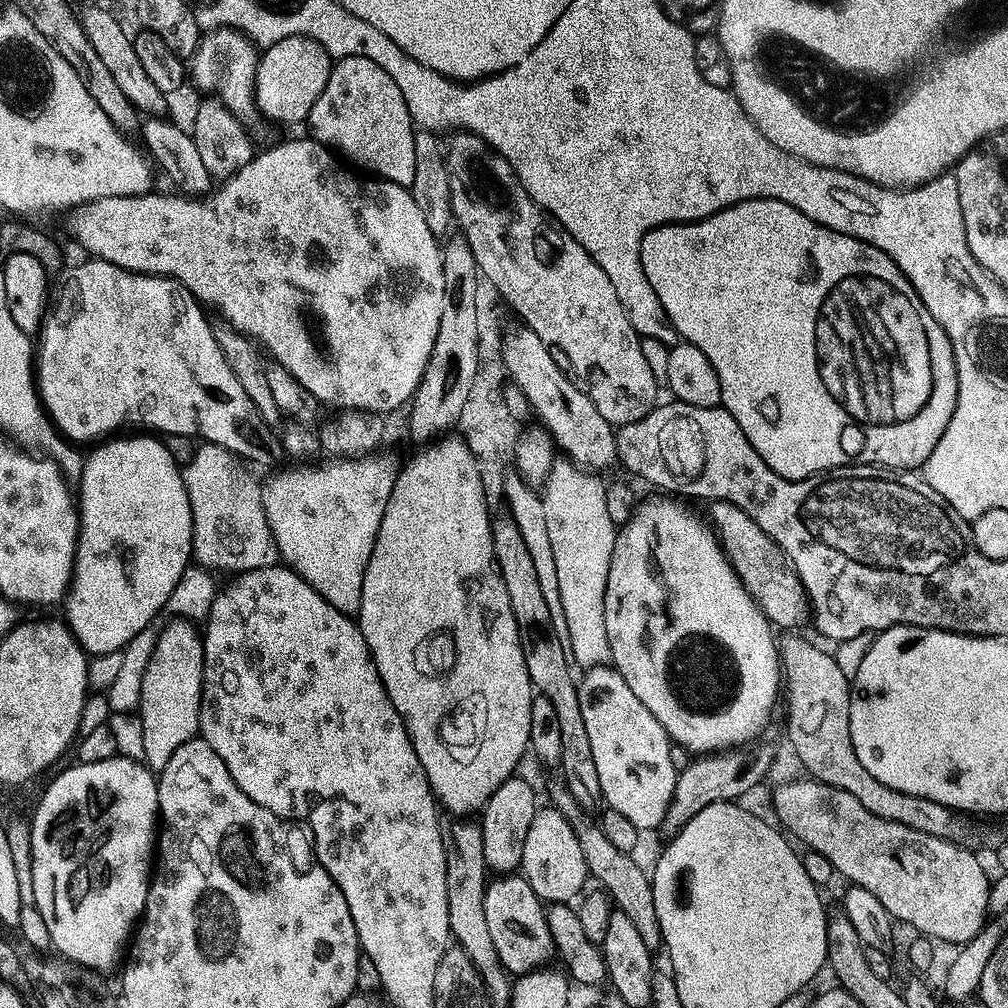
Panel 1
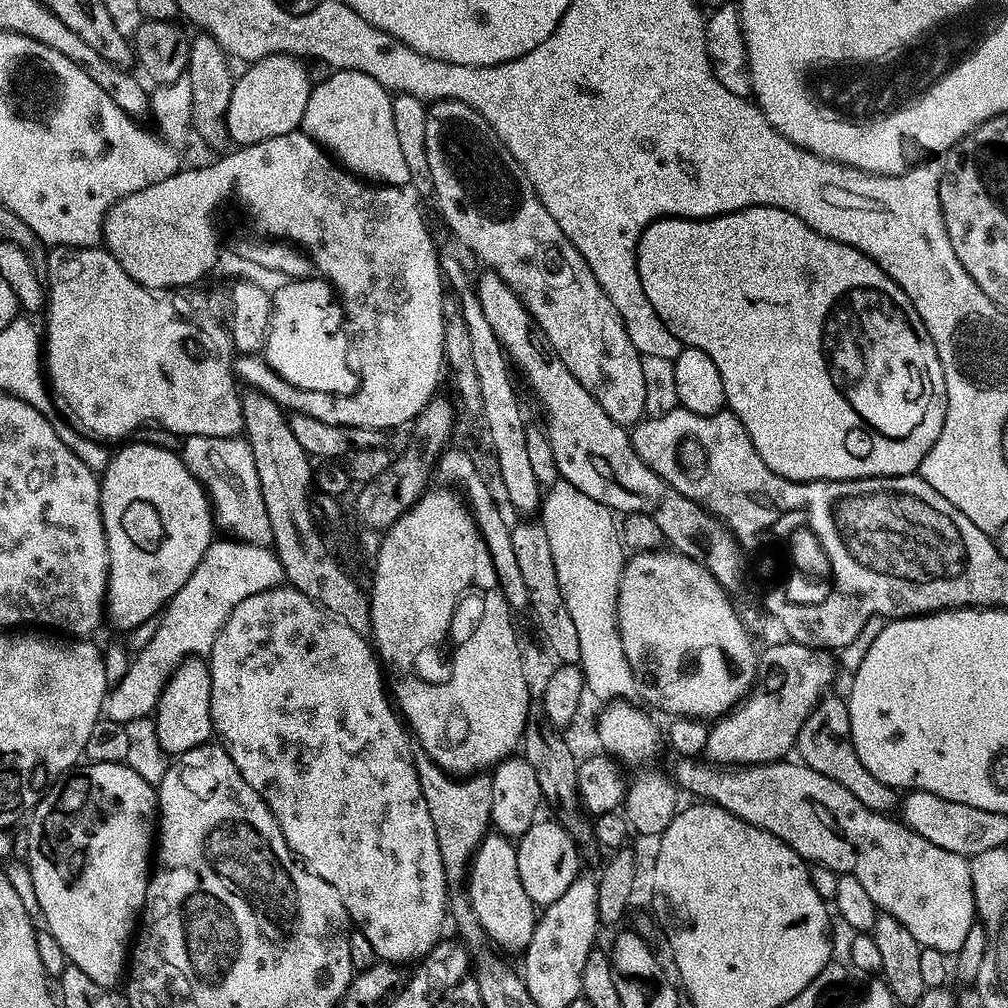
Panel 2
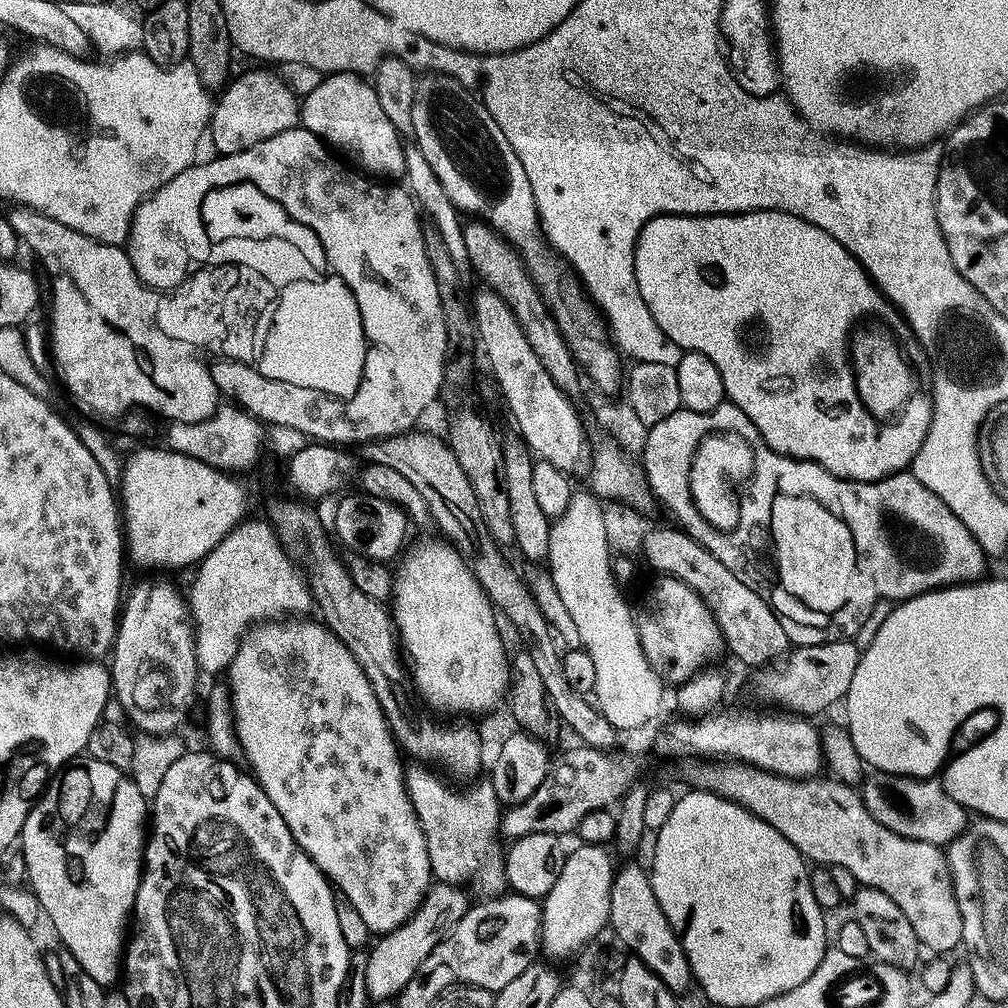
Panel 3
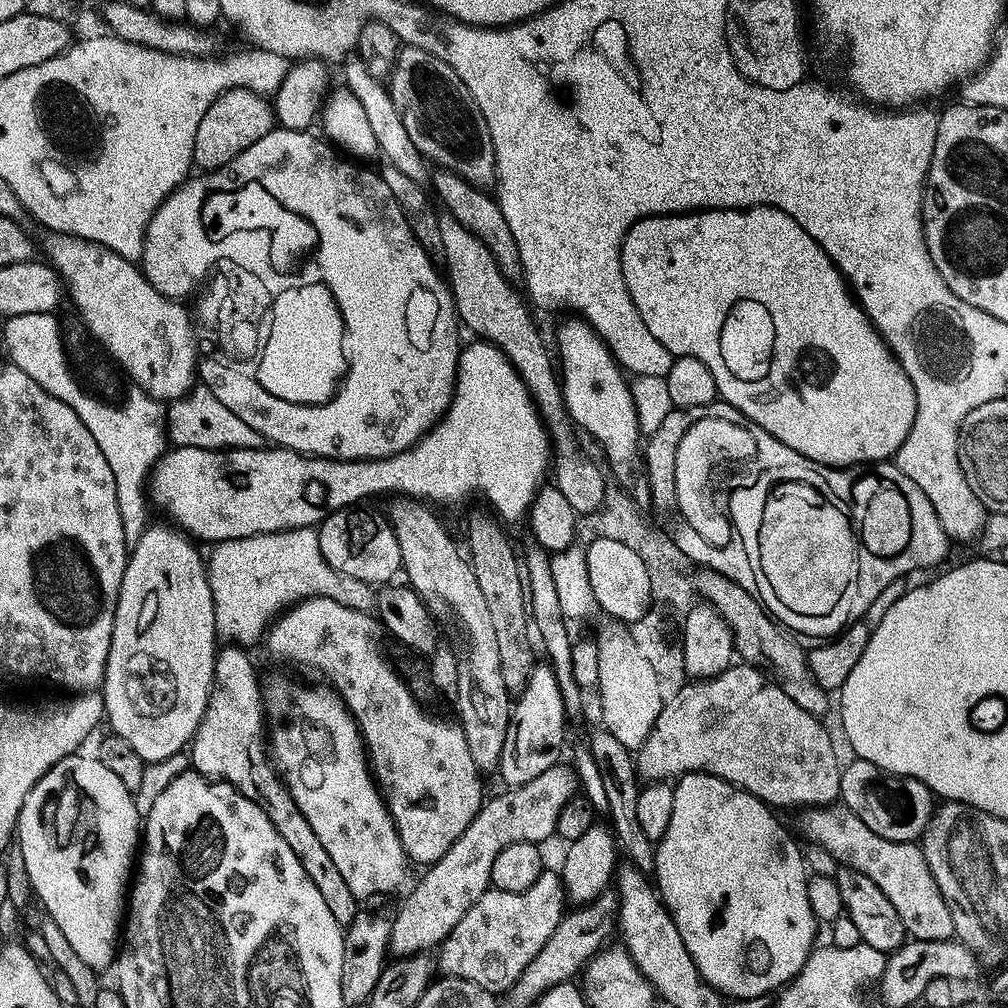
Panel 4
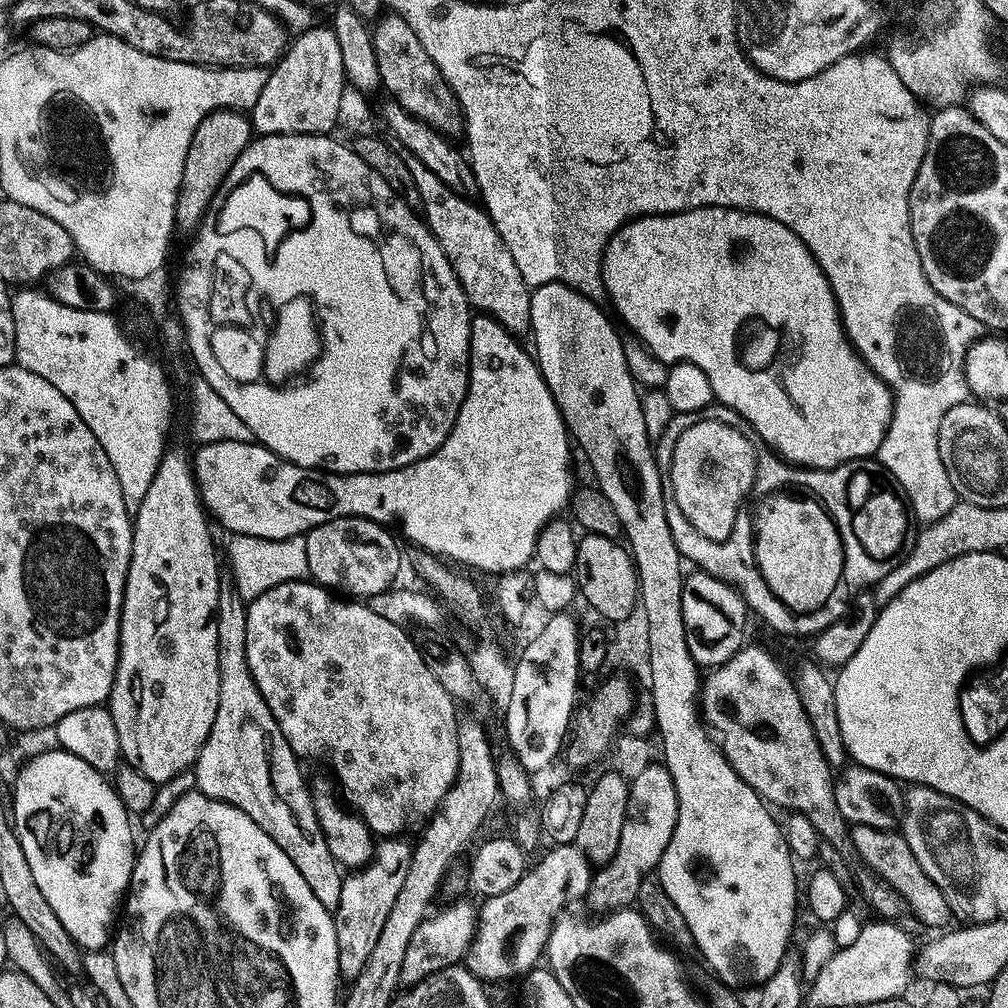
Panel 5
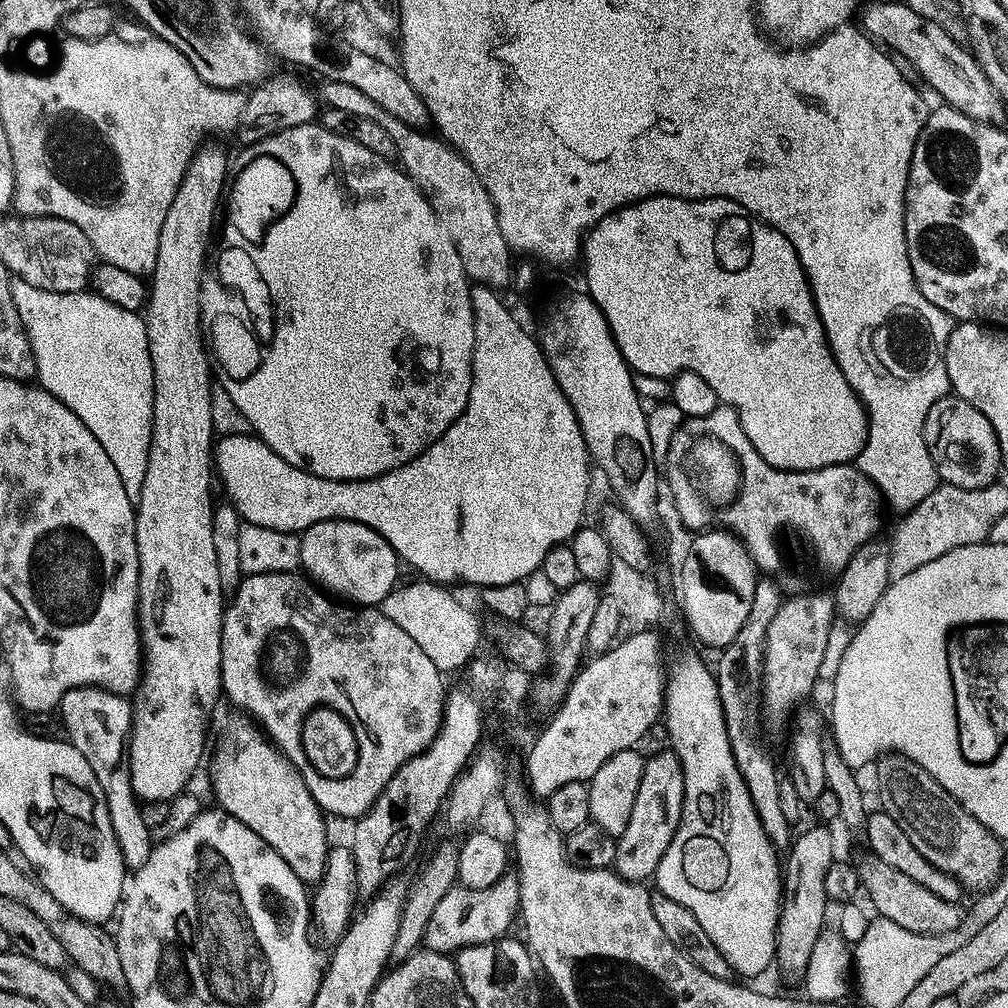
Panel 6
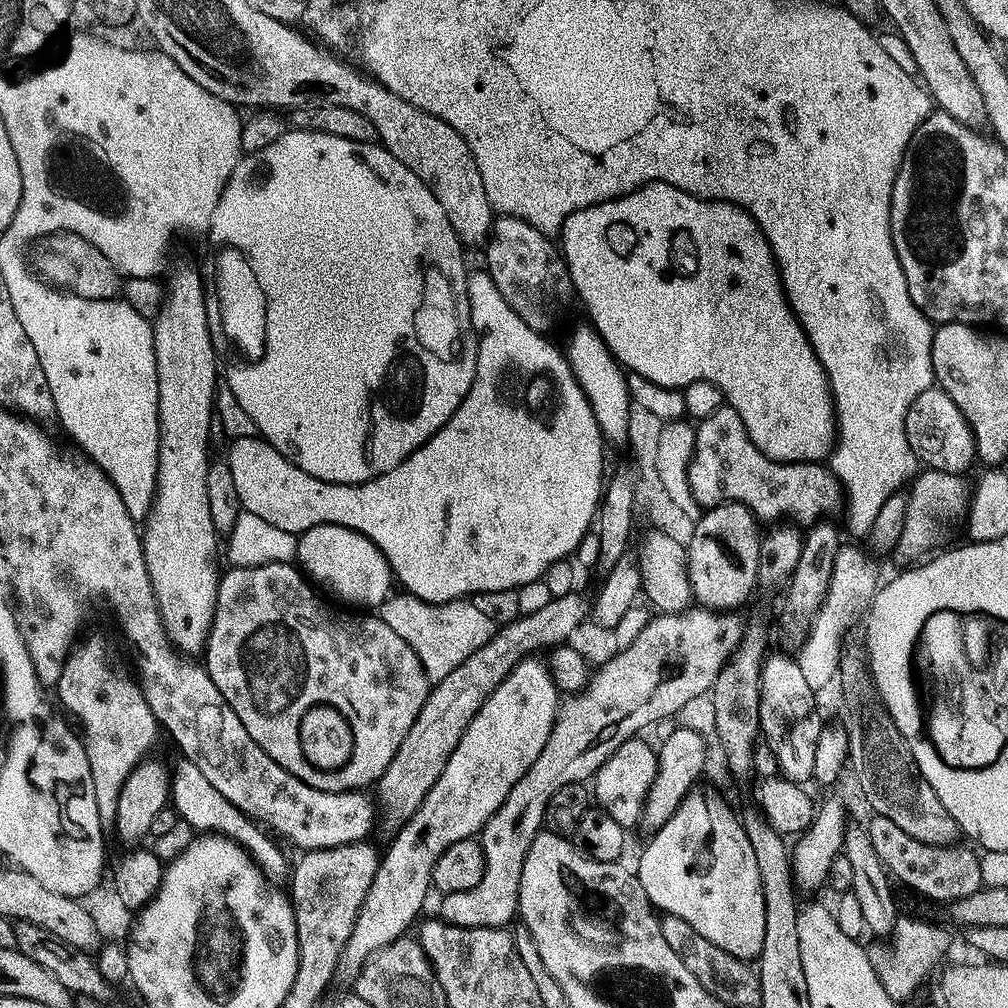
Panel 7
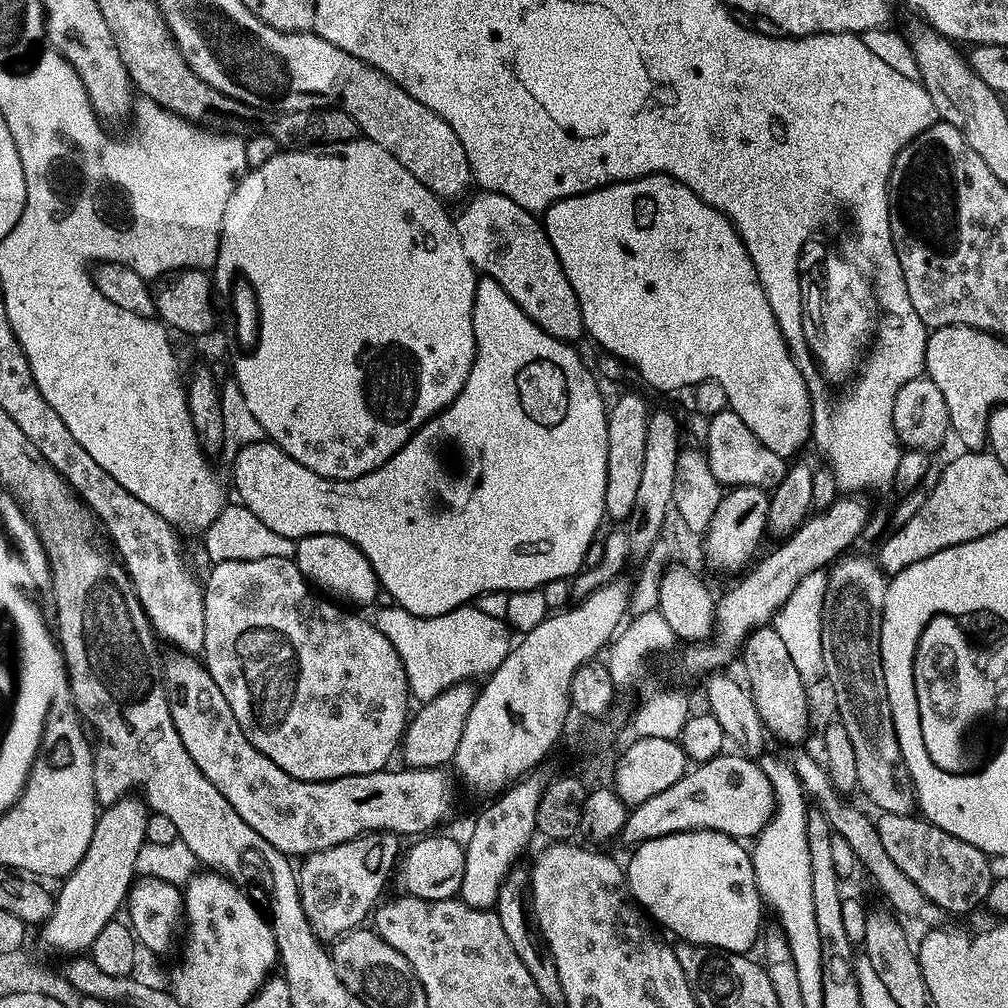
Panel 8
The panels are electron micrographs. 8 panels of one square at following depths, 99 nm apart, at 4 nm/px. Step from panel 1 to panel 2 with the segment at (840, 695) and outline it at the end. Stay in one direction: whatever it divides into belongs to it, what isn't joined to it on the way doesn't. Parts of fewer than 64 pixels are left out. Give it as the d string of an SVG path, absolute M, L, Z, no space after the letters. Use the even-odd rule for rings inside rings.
M827 696L813 704L808 717L801 723L794 745L795 751L800 751L799 759L810 766L810 770L818 770L818 774L826 774L826 778L838 782L838 786L846 786L846 790L850 790L850 794L854 794L854 798L858 798L858 802L862 802L862 806L871 812L891 813L891 808L895 809L898 804L897 789L878 782L878 778L874 778L874 774L862 766L850 734L847 703L841 697L839 700L836 696Z

